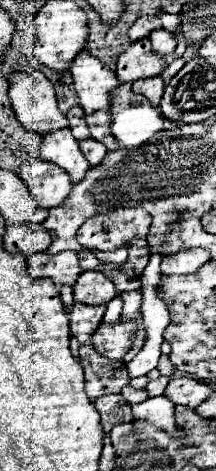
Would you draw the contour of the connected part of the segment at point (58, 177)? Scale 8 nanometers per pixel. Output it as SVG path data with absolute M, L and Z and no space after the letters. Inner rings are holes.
M41 159L25 163L19 171L19 177L41 209L59 207L73 189L69 175L61 171L61 167Z

